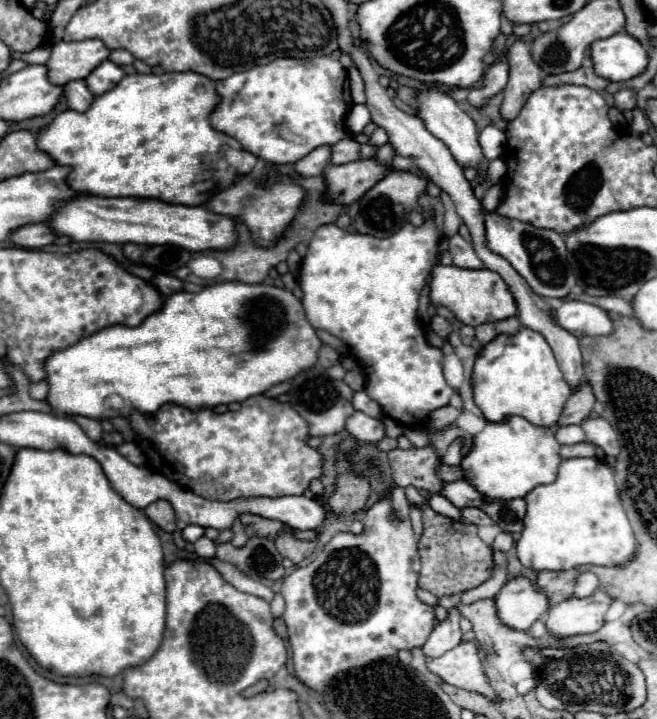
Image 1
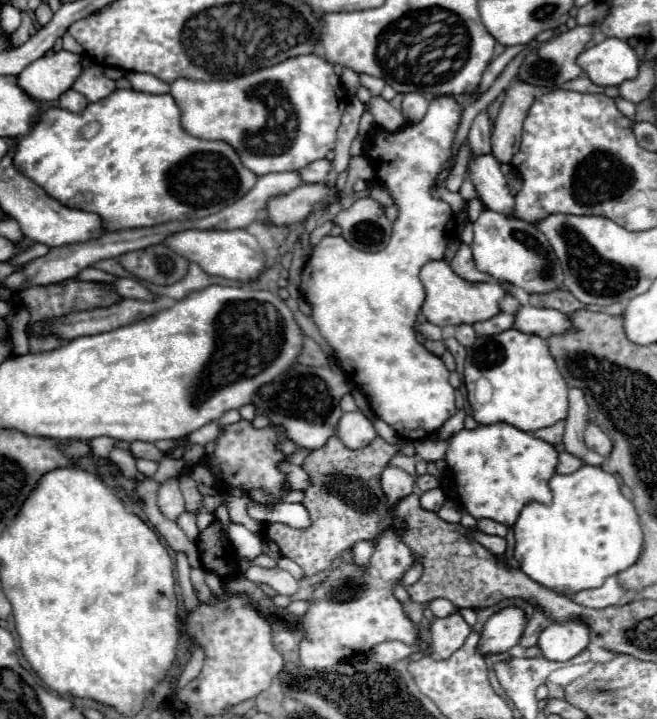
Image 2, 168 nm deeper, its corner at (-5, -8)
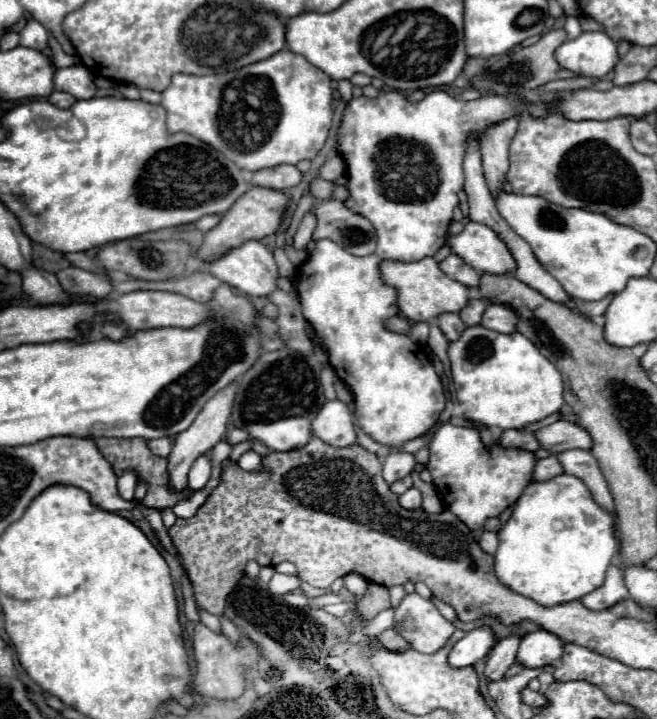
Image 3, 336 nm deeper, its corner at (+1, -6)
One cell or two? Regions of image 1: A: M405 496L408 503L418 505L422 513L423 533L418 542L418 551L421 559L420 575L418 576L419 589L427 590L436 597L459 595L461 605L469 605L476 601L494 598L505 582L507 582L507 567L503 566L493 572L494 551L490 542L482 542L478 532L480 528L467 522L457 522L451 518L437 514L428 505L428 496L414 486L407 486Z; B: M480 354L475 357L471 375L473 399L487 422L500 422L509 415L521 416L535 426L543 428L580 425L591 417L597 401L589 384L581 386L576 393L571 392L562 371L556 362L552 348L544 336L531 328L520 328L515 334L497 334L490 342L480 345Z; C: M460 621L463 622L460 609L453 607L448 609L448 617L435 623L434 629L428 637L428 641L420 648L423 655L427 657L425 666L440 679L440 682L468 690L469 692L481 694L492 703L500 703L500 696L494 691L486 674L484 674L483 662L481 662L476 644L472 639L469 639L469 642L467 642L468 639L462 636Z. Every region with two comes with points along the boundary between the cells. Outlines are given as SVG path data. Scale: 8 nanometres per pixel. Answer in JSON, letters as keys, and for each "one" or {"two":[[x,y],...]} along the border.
{"A":{"two":[[493,572],[487,579],[459,595]]},"B":{"two":[[573,393],[565,401],[561,409],[556,422],[557,426]]},"C":{"two":[[464,639],[444,653],[427,659]]}}

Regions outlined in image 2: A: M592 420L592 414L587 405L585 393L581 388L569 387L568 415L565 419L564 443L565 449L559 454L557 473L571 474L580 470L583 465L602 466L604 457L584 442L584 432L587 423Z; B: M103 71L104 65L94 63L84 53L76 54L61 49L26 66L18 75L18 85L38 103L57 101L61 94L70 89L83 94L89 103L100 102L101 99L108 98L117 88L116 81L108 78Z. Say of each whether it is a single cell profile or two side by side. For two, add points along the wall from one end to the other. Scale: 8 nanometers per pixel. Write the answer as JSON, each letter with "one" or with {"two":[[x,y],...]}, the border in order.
{"A":{"two":[[564,451],[569,451],[576,455],[585,464]]},"B":{"two":[[94,63],[89,65],[74,80],[72,88]]}}

